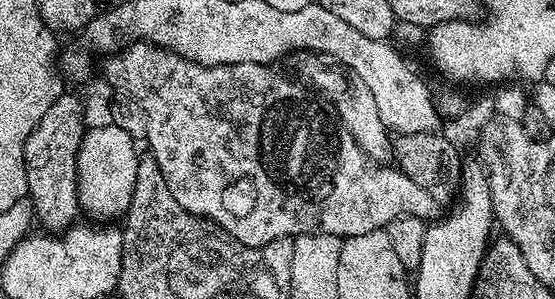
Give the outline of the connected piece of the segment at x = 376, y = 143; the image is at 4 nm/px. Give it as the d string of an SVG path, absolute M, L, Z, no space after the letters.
M296 50L290 55L290 62L292 68L295 69L294 77L330 102L337 112L340 123L351 133L353 140L357 140L361 152L367 159L375 164L387 164L392 161L392 135L377 112L377 100L373 97L373 92L369 92L365 80L361 80L357 72L340 66L338 62L328 58L325 54L312 54L310 50Z

